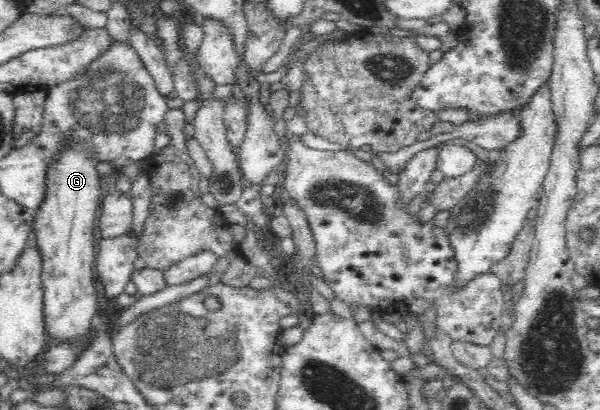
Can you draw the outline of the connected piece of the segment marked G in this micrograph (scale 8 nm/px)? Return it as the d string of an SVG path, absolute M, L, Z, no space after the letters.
M66 151L50 170L50 190L46 198L34 213L34 230L37 245L42 255L42 284L43 284L43 317L45 334L53 343L66 343L66 347L74 351L74 360L81 358L82 350L92 340L92 324L90 320L96 314L98 296L94 286L94 268L97 252L94 252L94 216L96 216L97 203L101 196L99 186L100 174L96 164L90 159L83 158L78 151Z

